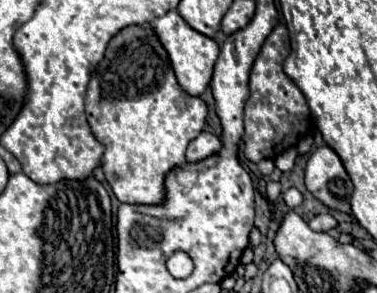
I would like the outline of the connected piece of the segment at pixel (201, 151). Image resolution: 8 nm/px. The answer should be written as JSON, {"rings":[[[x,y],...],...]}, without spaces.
{"rings":[[[202,132],[198,138],[194,138],[188,146],[188,152],[186,152],[186,160],[188,162],[200,162],[216,152],[220,152],[222,148],[222,142],[214,136],[214,134],[208,134],[208,132]]]}

